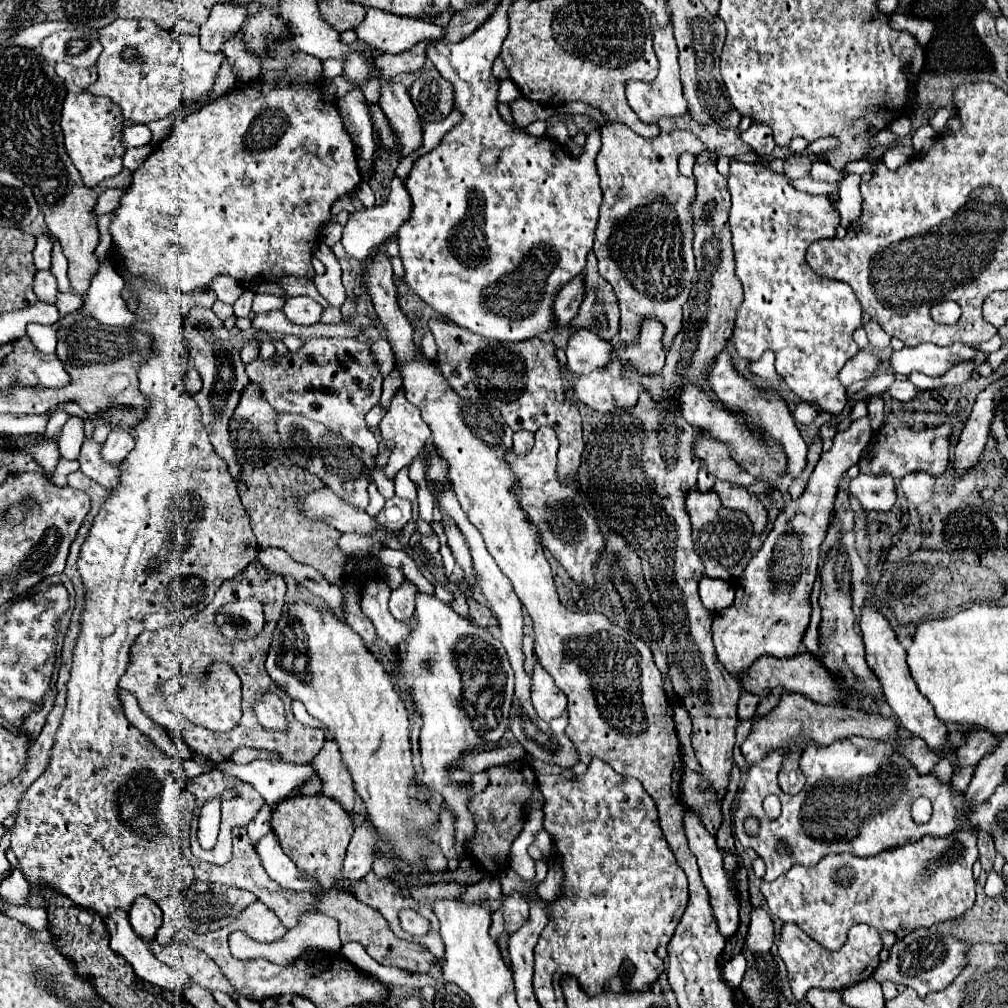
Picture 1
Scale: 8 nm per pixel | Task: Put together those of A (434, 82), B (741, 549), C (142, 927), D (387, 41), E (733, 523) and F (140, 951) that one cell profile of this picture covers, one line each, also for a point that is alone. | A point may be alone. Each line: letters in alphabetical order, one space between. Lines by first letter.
A
B E
C
D
F

